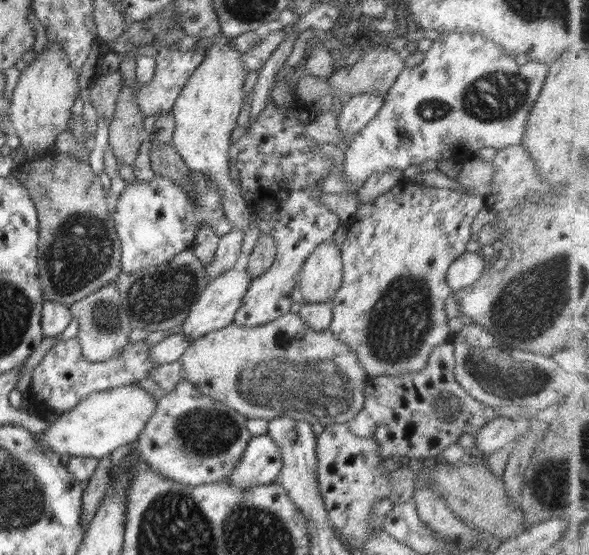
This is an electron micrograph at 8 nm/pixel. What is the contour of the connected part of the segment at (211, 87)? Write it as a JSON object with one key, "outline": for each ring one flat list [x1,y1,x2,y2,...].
{"outline":[[226,36,217,38,205,48,204,59,188,78,170,111,175,121,171,143,190,171,200,172,207,182,212,182,219,189,224,219,242,232,249,226,251,211,243,200,241,183,228,175,228,152,230,135,237,126,236,118,242,109,245,77,243,55,236,49,234,40]]}

